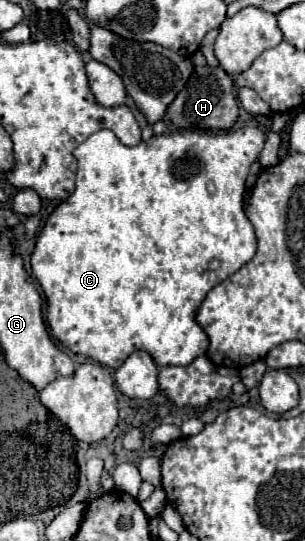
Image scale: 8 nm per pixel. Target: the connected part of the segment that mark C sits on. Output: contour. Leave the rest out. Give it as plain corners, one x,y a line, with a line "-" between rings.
247,126
247,128
215,132
215,134
179,130
175,134
153,136
151,140
141,142
137,146
123,146
111,130
99,130
91,134
83,144
79,144
73,150
73,156
79,162
75,192
67,200
63,200
47,218
37,238
35,250
31,254
31,272
37,278
39,286
43,288
47,300
47,324
51,328
51,334
73,354
81,354
83,358
89,358
113,370
119,368
125,362
125,358
137,350
145,350
155,360
157,366
189,366
189,362
205,354
209,346
209,338
203,332
203,328
195,322
195,314
203,298
211,288
215,288
219,282
223,282
225,278
235,274
243,264
247,264
257,252
255,230
243,210
243,192
245,192
245,178
249,174
251,164
257,160
259,152
263,150
263,142
265,142
263,130

